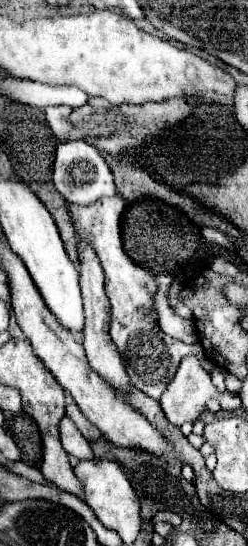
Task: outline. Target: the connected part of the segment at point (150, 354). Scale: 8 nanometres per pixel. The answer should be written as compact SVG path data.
M120 195L104 197L88 207L82 205L70 205L70 215L74 229L80 237L84 237L88 243L92 243L104 275L106 275L106 295L112 305L112 321L110 321L110 337L114 345L118 347L118 353L122 357L122 365L132 381L134 387L144 391L146 395L160 399L160 395L166 391L168 383L172 381L172 375L176 375L176 369L182 361L182 357L193 354L203 354L203 348L199 343L186 344L178 339L168 337L162 333L156 321L156 313L144 313L140 309L150 307L154 309L154 295L156 295L156 279L136 265L124 251L122 235L120 235L120 217L124 213L124 199Z

